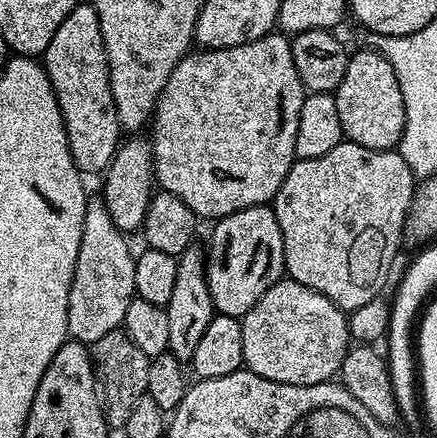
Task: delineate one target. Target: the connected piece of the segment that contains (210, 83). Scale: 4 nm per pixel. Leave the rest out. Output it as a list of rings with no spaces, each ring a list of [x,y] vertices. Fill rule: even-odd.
[[[273,31],[254,43],[242,43],[238,47],[200,49],[199,51],[189,52],[188,56],[183,57],[178,65],[174,67],[166,87],[160,92],[160,98],[156,101],[156,111],[150,118],[150,129],[152,125],[152,137],[150,136],[152,172],[155,184],[163,192],[182,199],[182,203],[186,203],[186,207],[190,207],[190,211],[194,211],[197,218],[200,219],[204,219],[204,217],[219,219],[226,215],[234,215],[234,211],[242,211],[246,207],[268,205],[282,187],[282,179],[286,179],[292,162],[297,160],[298,115],[302,111],[305,96],[306,90],[300,81],[298,67],[294,67],[292,42],[283,32]]]

